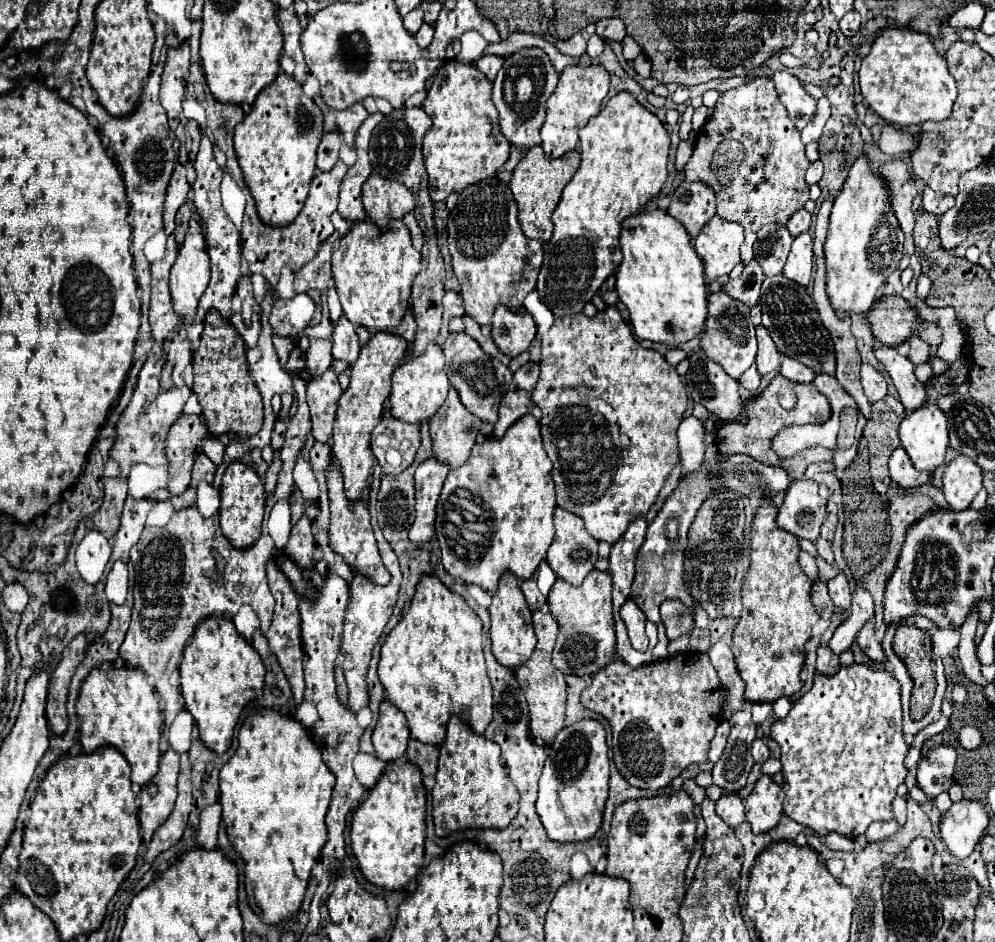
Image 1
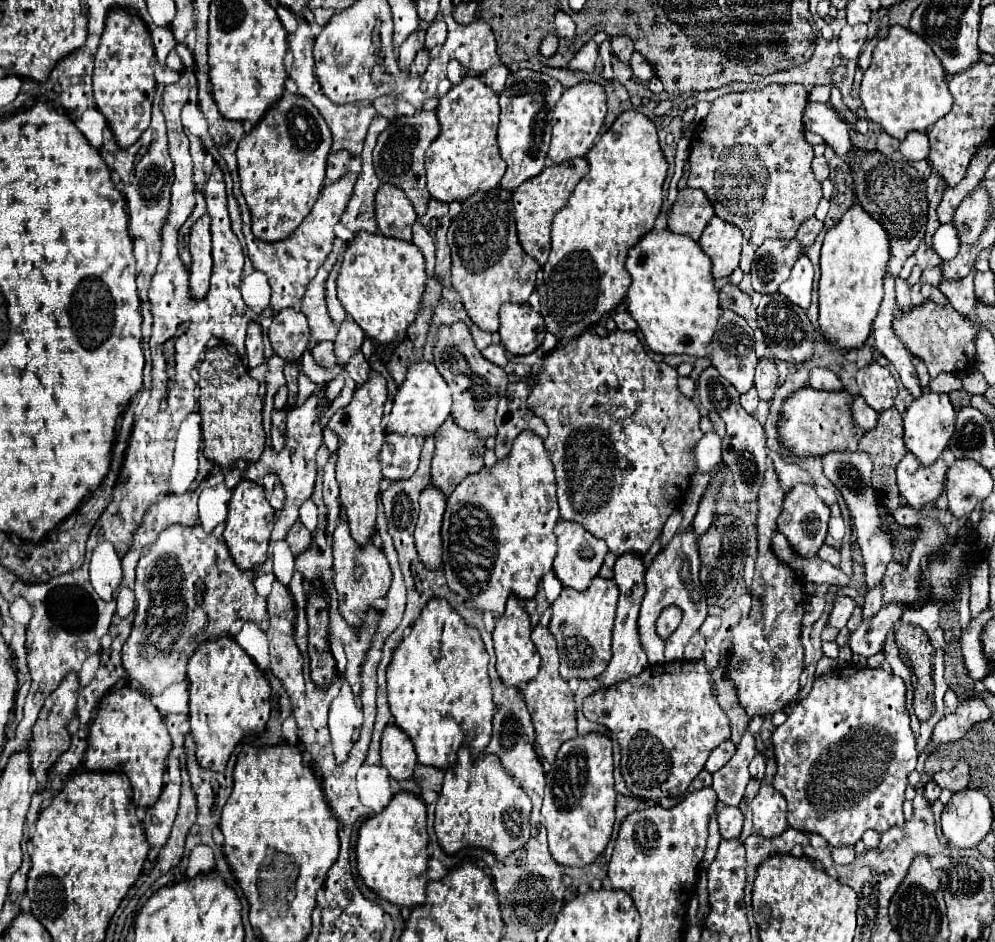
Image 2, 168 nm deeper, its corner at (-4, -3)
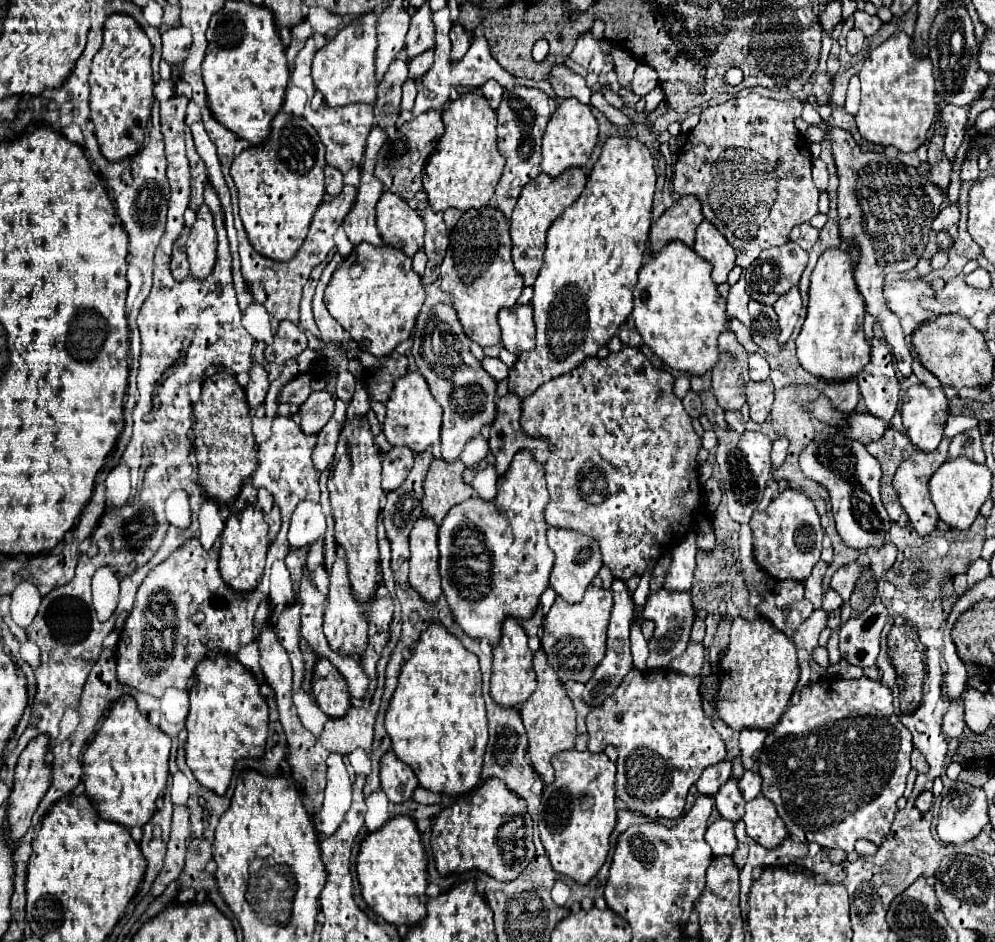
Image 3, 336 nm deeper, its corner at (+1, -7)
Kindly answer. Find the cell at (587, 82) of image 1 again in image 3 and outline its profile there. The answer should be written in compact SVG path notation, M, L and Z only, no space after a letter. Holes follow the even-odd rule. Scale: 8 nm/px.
M576 98L558 100L558 110L552 114L544 138L542 138L542 160L540 170L550 178L558 178L566 168L584 166L592 156L592 150L598 142L598 122L592 116L590 106L580 104Z

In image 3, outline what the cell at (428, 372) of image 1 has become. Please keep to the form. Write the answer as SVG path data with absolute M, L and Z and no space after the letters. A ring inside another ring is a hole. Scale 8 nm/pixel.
M408 372L406 376L394 382L390 400L386 402L386 420L382 424L382 432L392 446L406 446L414 454L424 452L426 448L440 442L440 426L442 426L442 408L430 396L428 384L418 372Z

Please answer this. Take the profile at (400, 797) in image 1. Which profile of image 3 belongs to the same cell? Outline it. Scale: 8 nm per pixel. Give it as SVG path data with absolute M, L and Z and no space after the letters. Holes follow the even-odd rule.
M396 816L390 822L386 822L384 828L380 828L378 832L372 832L364 838L362 846L360 846L360 854L358 854L358 862L356 862L356 874L362 886L362 898L364 902L378 914L382 916L388 924L392 926L414 926L418 922L422 922L422 918L426 918L426 886L428 886L428 878L426 878L426 856L424 856L424 848L420 842L420 834L418 828L414 824L412 818L408 816Z

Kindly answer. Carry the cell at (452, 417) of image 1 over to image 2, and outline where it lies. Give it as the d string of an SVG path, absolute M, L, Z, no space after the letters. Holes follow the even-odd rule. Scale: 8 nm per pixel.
M451 416L437 430L435 438L437 442L435 442L435 454L433 454L433 464L431 464L431 478L433 478L433 484L441 488L445 496L449 496L467 474L479 472L483 468L485 448L483 448L483 440L477 434L471 434L463 430L461 426L455 426L455 420Z

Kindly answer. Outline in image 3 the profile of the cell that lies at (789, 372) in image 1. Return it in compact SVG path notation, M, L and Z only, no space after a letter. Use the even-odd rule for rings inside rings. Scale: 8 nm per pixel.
M848 380L848 382L842 382L842 384L834 382L832 386L826 384L824 392L834 402L834 406L838 410L844 410L846 414L856 412L856 406L858 406L858 400L860 400L860 390L858 390L858 384L854 380Z

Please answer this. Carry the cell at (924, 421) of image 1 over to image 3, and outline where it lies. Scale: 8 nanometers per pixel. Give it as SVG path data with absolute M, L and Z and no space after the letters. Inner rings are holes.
M924 384L908 388L900 414L906 434L918 450L932 452L938 448L948 418L948 398L942 388L926 388Z

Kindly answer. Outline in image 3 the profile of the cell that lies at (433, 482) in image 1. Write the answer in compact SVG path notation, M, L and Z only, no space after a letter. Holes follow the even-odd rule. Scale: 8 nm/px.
M418 518L410 534L410 586L432 604L442 596L438 574L438 526L430 518Z

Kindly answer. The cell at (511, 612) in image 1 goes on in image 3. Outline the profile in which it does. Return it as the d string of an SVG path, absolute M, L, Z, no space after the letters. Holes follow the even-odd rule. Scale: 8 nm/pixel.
M508 618L504 622L504 626L502 626L502 638L494 646L490 696L502 708L520 710L522 704L530 698L530 694L534 690L536 690L536 674L534 674L534 668L532 668L532 652L528 648L528 636L526 636L522 626L514 618Z

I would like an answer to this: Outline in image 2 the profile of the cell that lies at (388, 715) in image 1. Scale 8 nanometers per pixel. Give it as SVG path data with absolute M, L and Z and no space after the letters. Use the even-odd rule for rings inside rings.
M389 724L383 730L381 764L395 780L405 780L413 776L413 766L417 764L415 746L411 746L411 738L407 738L407 734L399 730L399 726Z

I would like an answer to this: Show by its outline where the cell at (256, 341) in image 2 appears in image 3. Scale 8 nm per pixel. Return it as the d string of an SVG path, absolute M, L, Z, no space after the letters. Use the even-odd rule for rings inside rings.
M252 364L250 374L252 374L252 380L250 380L248 390L246 390L246 400L248 400L250 408L256 410L256 408L264 402L266 392L268 392L268 388L270 388L270 382L268 382L266 370L264 370L260 364Z

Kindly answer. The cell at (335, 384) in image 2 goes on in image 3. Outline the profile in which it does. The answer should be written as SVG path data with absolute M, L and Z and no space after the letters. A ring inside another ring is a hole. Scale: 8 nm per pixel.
M326 390L312 392L308 396L308 400L298 410L302 432L304 434L318 434L332 418L332 412L334 412L332 396Z

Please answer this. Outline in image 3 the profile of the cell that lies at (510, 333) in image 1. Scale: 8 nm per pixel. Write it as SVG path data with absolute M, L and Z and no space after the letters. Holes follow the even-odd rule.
M518 304L514 308L500 310L498 322L502 328L502 344L506 350L520 354L534 348L536 328L530 304Z

